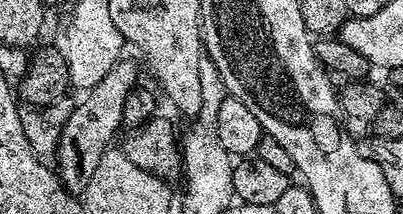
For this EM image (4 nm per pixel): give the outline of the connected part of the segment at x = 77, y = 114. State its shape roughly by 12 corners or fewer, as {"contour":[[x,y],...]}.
{"contour":[[116,59],[59,135],[57,175],[82,194],[124,127],[138,66]]}

